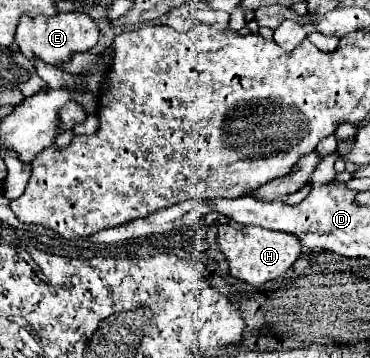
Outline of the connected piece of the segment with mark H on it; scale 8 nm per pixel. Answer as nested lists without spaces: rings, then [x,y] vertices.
[[[218,224],[218,246],[224,258],[228,260],[228,274],[242,282],[248,282],[254,288],[280,278],[300,256],[300,240],[286,232],[272,232],[260,226],[240,226]]]

